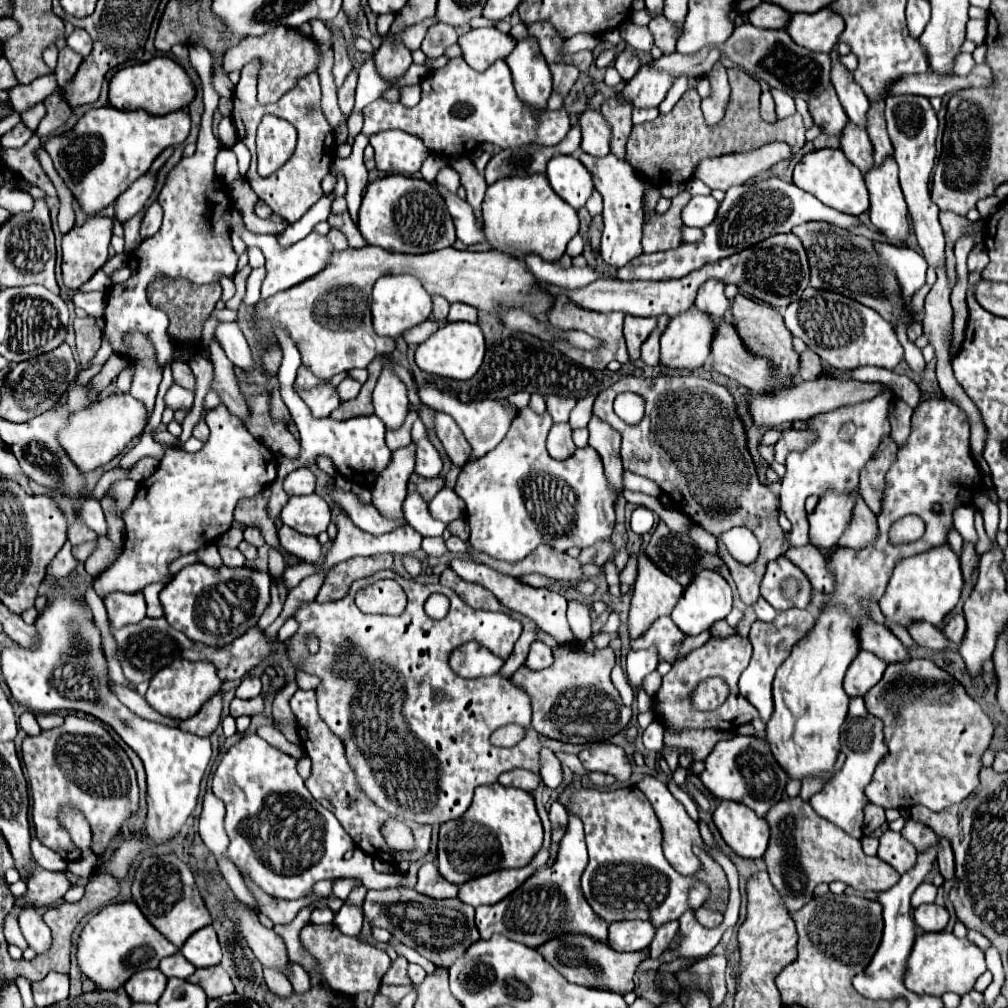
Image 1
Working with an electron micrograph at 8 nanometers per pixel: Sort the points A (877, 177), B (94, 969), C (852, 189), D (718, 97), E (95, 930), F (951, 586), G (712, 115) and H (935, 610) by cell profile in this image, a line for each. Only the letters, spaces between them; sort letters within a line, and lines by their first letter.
A
B E
C
D G
F H

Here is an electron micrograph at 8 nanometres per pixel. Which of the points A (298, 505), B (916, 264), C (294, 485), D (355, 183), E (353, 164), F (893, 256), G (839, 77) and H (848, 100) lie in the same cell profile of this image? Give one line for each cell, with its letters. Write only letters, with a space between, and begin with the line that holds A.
A
B F
C
D E
G H

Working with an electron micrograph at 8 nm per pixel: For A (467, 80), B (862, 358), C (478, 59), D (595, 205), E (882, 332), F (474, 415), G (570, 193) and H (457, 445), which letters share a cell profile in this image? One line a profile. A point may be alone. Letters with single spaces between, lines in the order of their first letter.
A
B E
C
D
F
G
H

